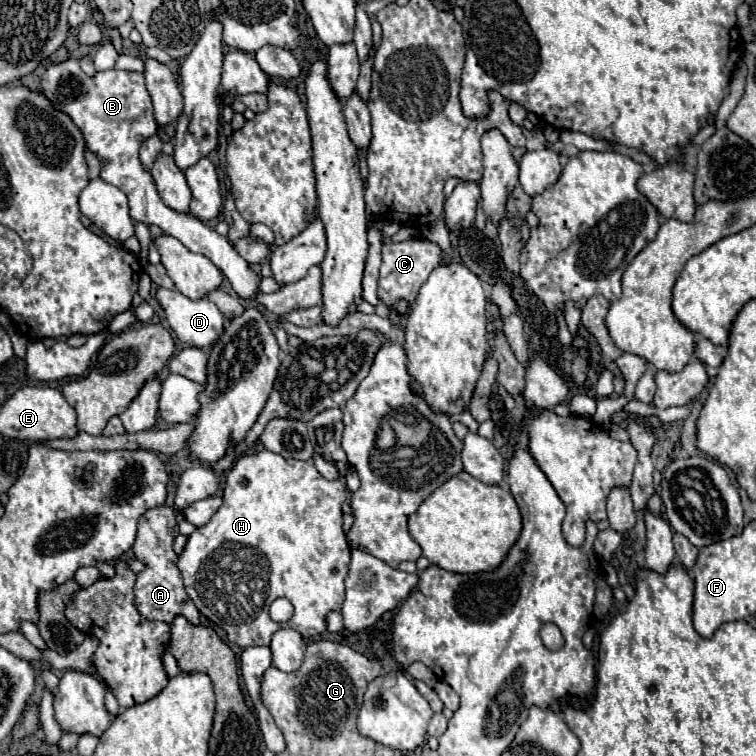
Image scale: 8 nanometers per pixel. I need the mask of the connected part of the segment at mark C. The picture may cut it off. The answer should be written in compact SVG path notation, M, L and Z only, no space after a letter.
M413 238L405 242L385 242L383 244L383 262L381 262L381 276L379 276L379 300L385 306L393 306L399 300L413 304L417 298L419 288L425 284L433 268L437 268L443 260L443 250L435 242L427 238Z

